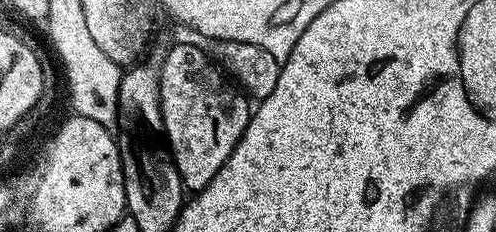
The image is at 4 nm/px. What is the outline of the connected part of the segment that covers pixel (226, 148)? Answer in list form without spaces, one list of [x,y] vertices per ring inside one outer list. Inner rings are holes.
[[[182,42],[167,52],[166,59],[160,62],[158,79],[164,141],[170,147],[170,155],[174,157],[183,187],[190,192],[203,190],[212,180],[212,176],[220,172],[228,156],[232,156],[240,136],[246,131],[252,113],[252,106],[249,106],[251,103],[245,93],[239,92],[227,81],[223,71],[212,61],[211,55],[207,51],[205,54],[200,47],[193,46],[190,42]]]

